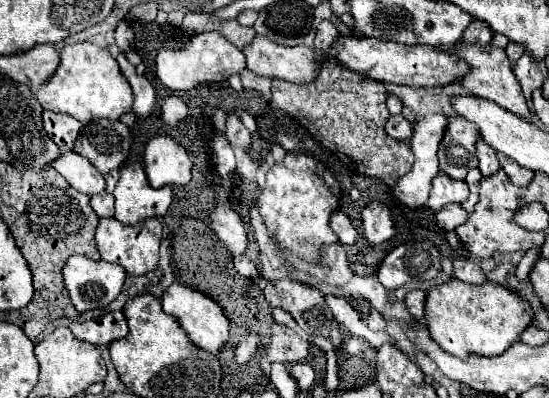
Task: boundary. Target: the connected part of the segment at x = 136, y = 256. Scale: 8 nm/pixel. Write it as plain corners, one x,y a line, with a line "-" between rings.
103,218
103,220
99,220
97,232
95,232
95,242
97,242
97,250
101,254
101,260
123,266
125,272
131,276
141,276
141,274
153,272
159,264
161,234
163,234
163,228
157,218
149,218
139,226
123,226
115,218

